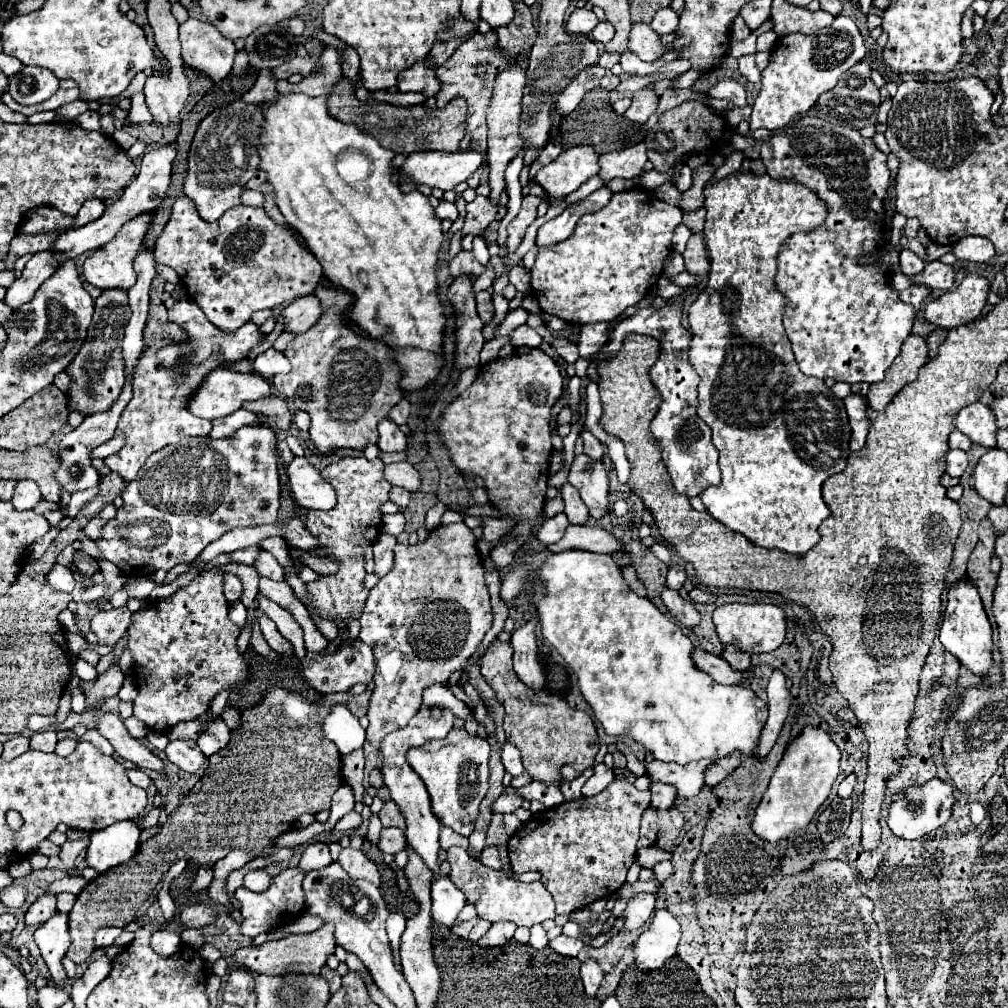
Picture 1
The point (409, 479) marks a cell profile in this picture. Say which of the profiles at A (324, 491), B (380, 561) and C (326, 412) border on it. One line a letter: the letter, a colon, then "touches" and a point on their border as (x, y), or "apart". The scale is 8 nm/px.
A: apart
B: apart
C: apart

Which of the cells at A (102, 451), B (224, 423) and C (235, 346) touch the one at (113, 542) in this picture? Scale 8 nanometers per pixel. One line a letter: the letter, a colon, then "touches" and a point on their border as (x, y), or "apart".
A: apart
B: touches (232, 433)
C: touches (163, 448)

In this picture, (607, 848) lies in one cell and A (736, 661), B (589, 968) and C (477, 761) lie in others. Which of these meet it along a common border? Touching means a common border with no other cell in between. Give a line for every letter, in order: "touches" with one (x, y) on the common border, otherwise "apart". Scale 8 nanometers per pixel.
A: apart
B: apart
C: apart

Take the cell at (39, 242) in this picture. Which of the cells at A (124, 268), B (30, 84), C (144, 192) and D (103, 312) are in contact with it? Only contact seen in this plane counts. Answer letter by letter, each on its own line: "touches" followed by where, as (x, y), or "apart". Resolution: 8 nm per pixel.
A: apart
B: apart
C: touches (53, 240)
D: apart

